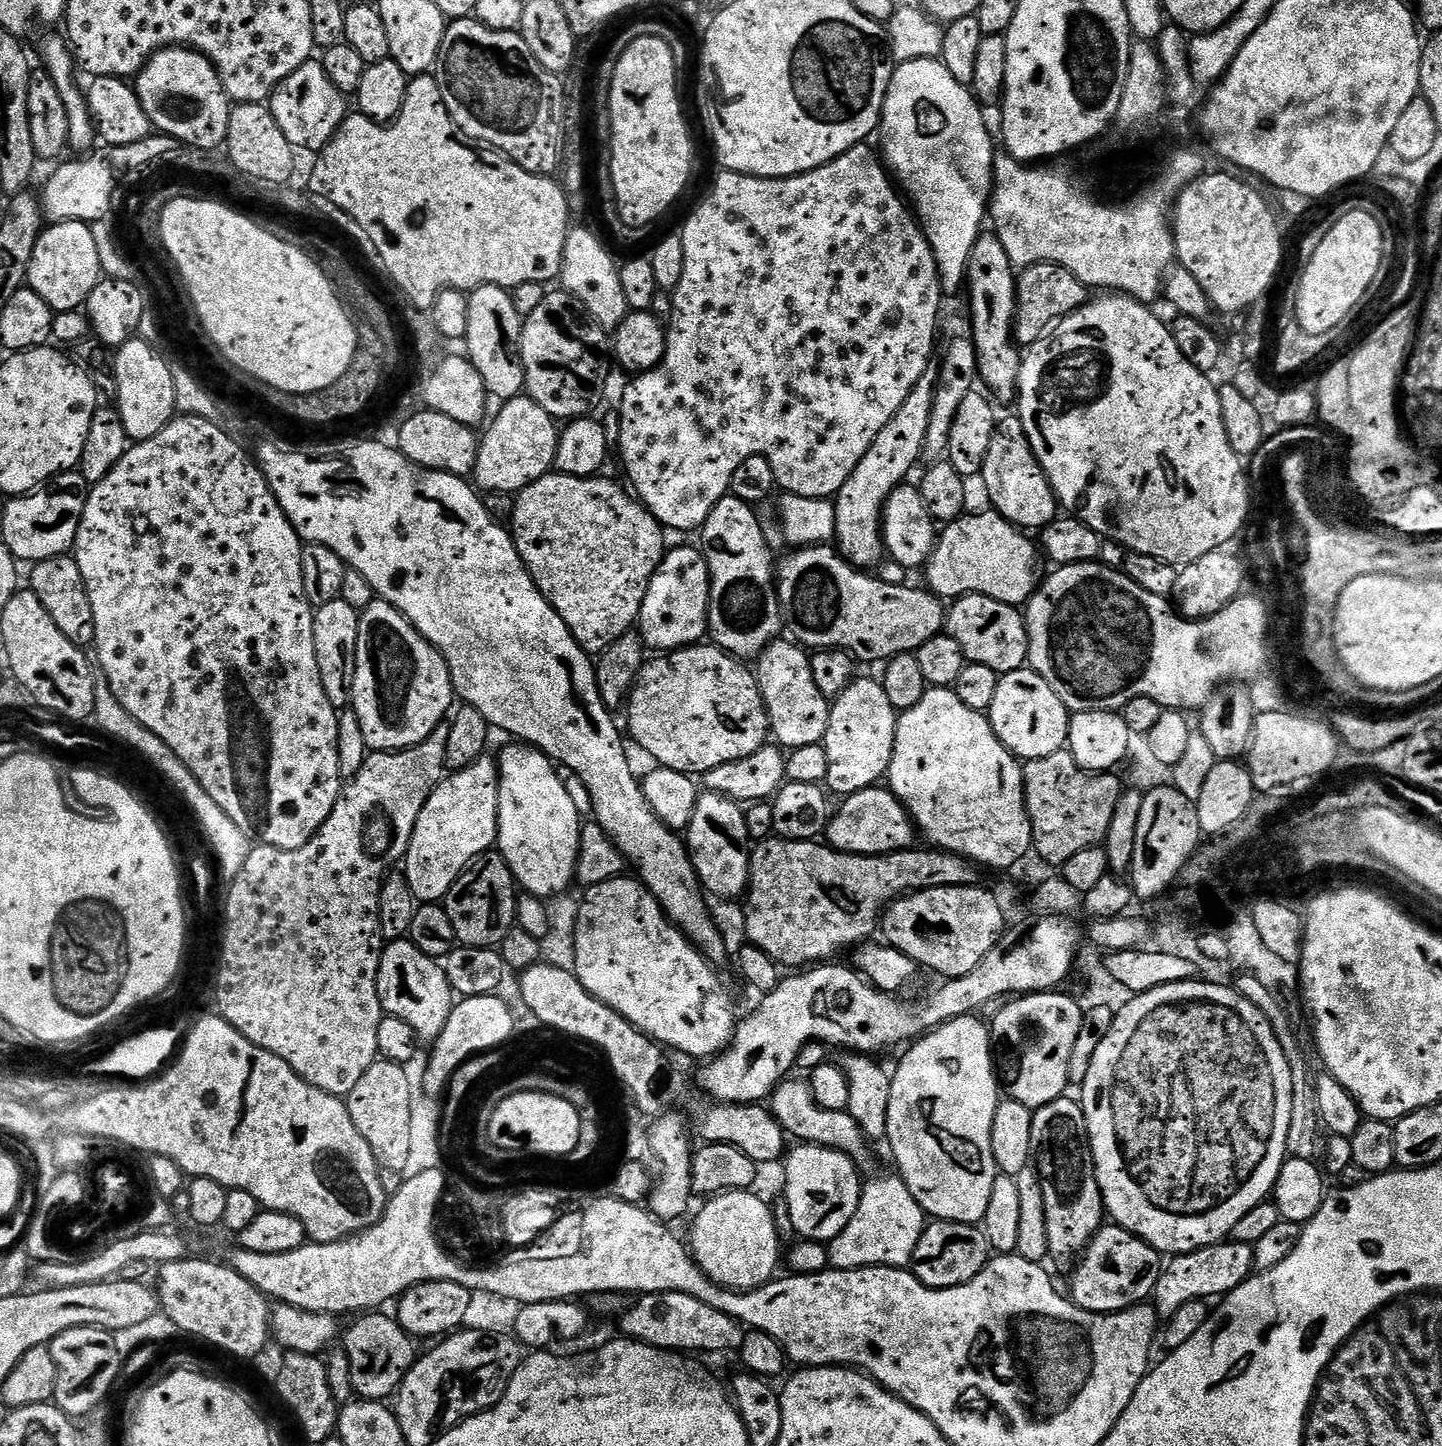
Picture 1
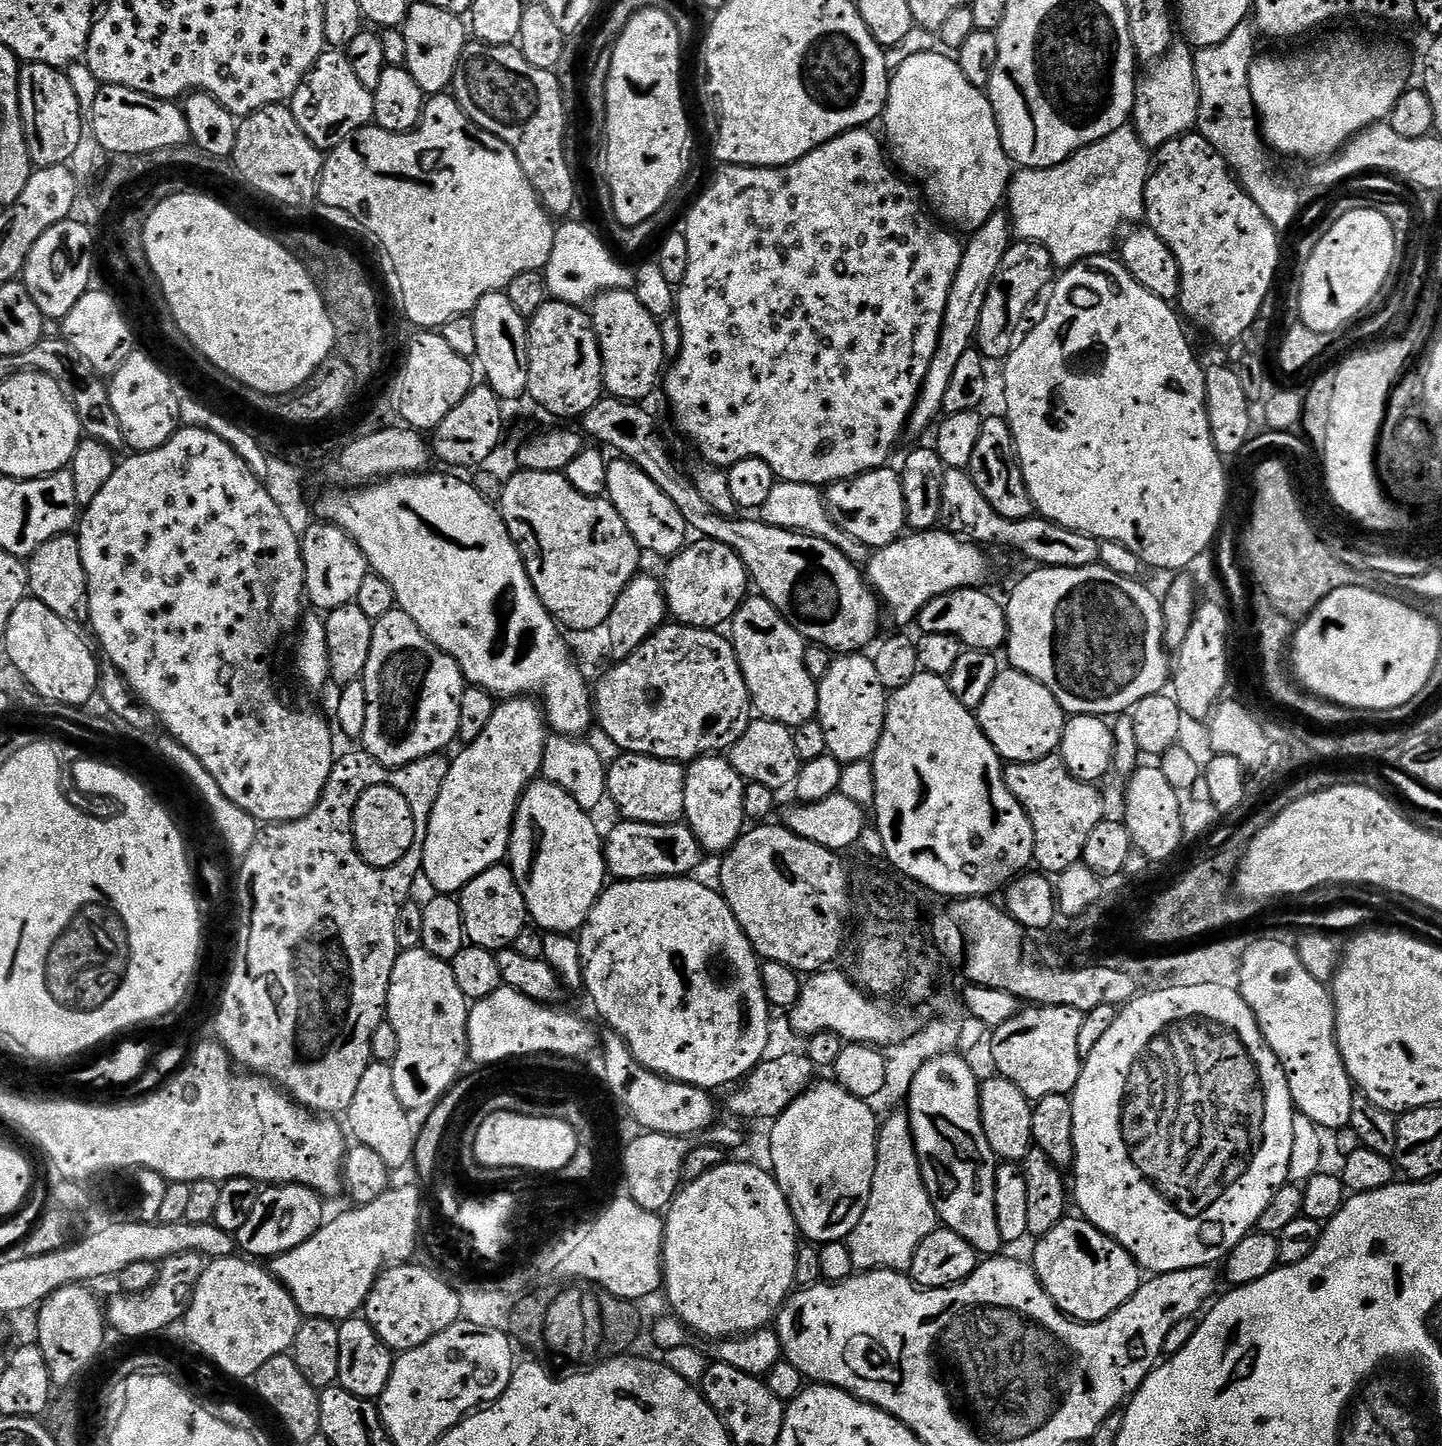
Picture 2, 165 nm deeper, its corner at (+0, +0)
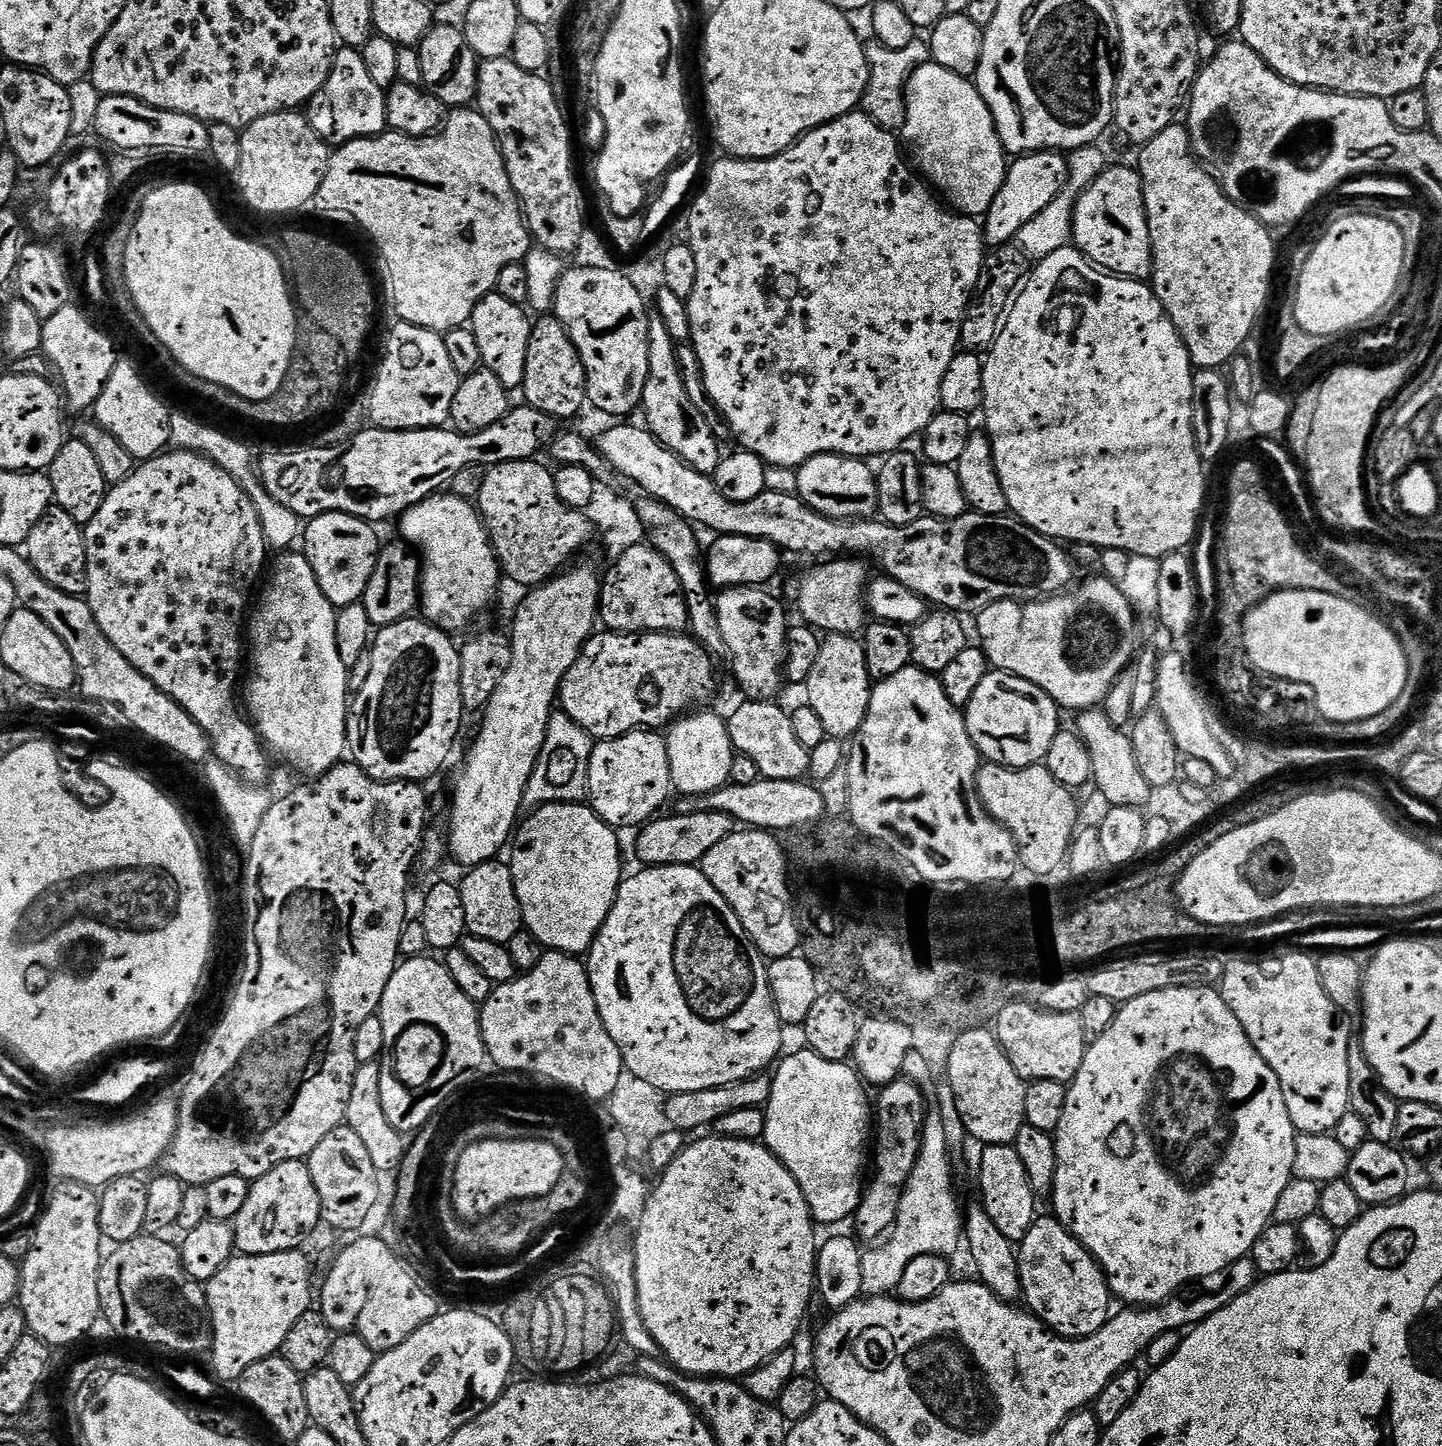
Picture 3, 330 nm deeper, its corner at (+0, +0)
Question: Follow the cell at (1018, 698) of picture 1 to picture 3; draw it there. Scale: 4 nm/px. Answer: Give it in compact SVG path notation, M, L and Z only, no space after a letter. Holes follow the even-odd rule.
M989 670L978 690L974 690L974 698L970 698L964 721L974 746L985 761L1005 764L1007 768L1029 768L1032 764L1047 761L1050 742L1054 742L1057 732L1062 728L1060 715L1062 712L1056 701L1034 682L1026 682L1026 678L1018 678L1013 672Z

